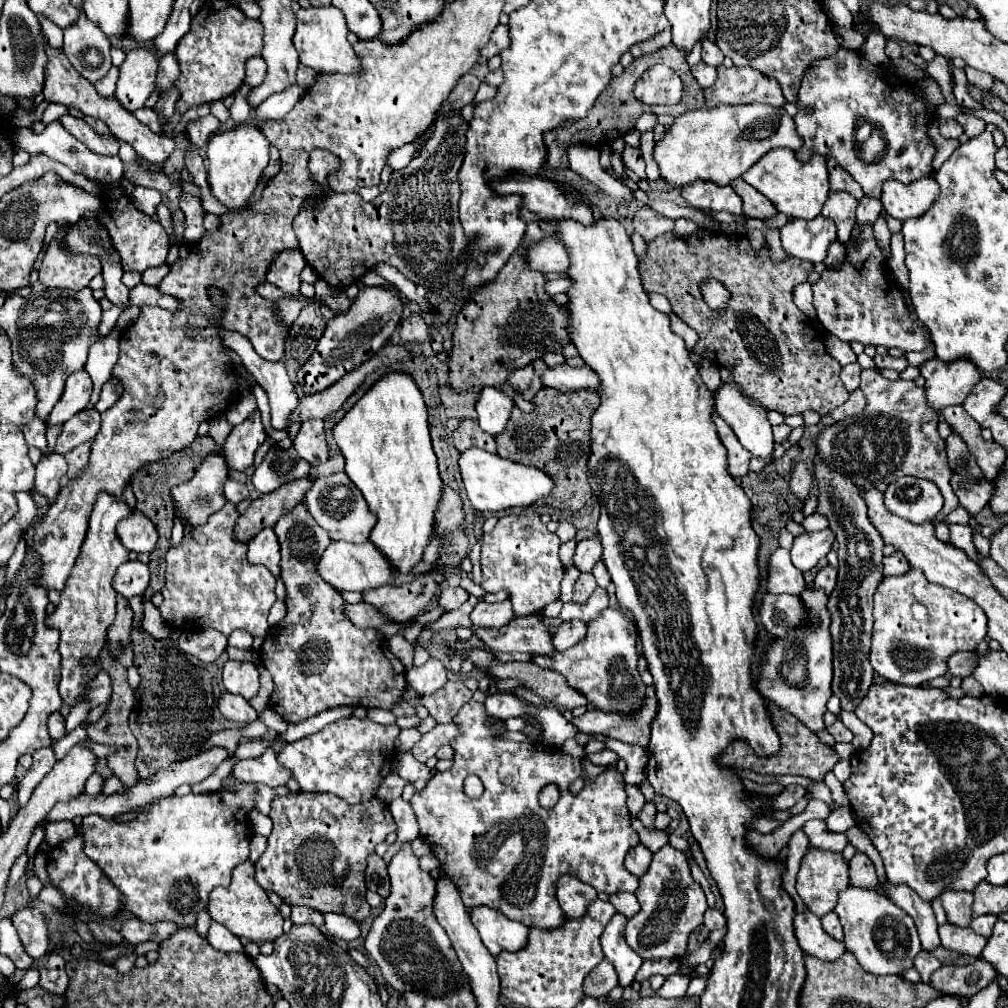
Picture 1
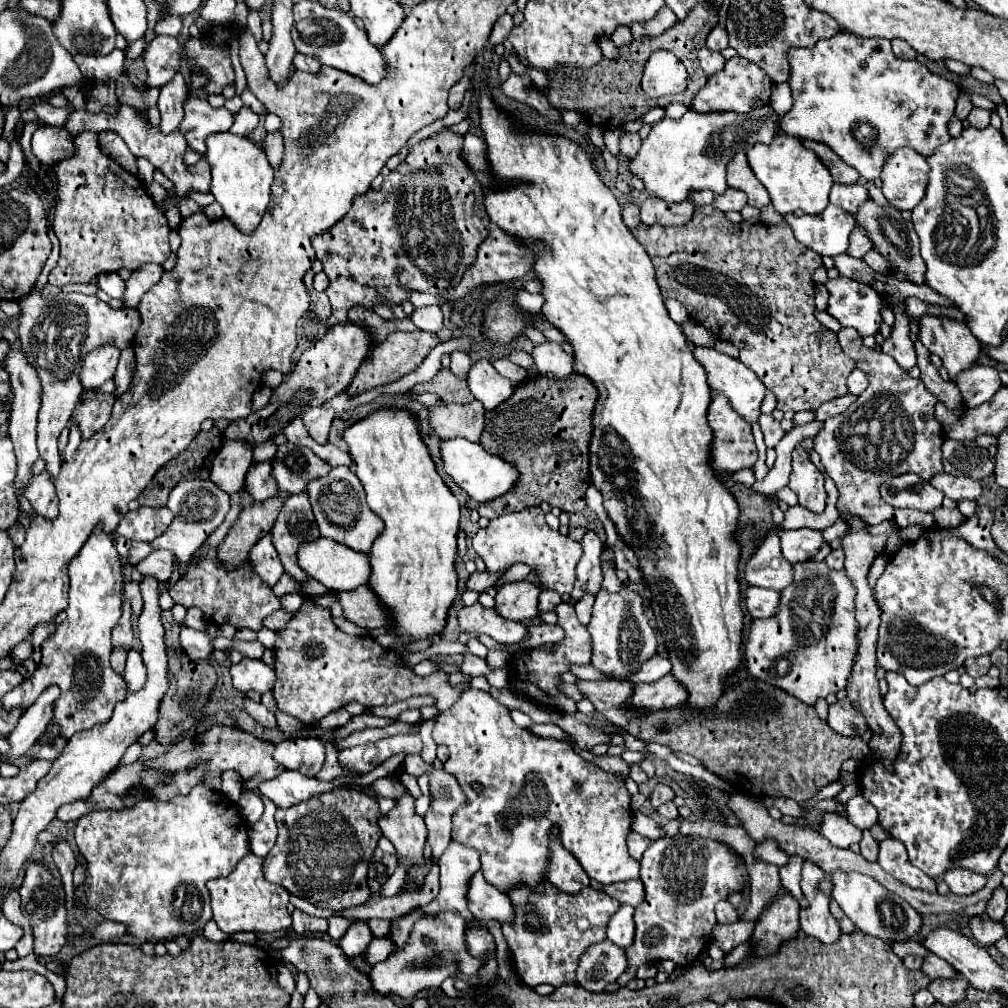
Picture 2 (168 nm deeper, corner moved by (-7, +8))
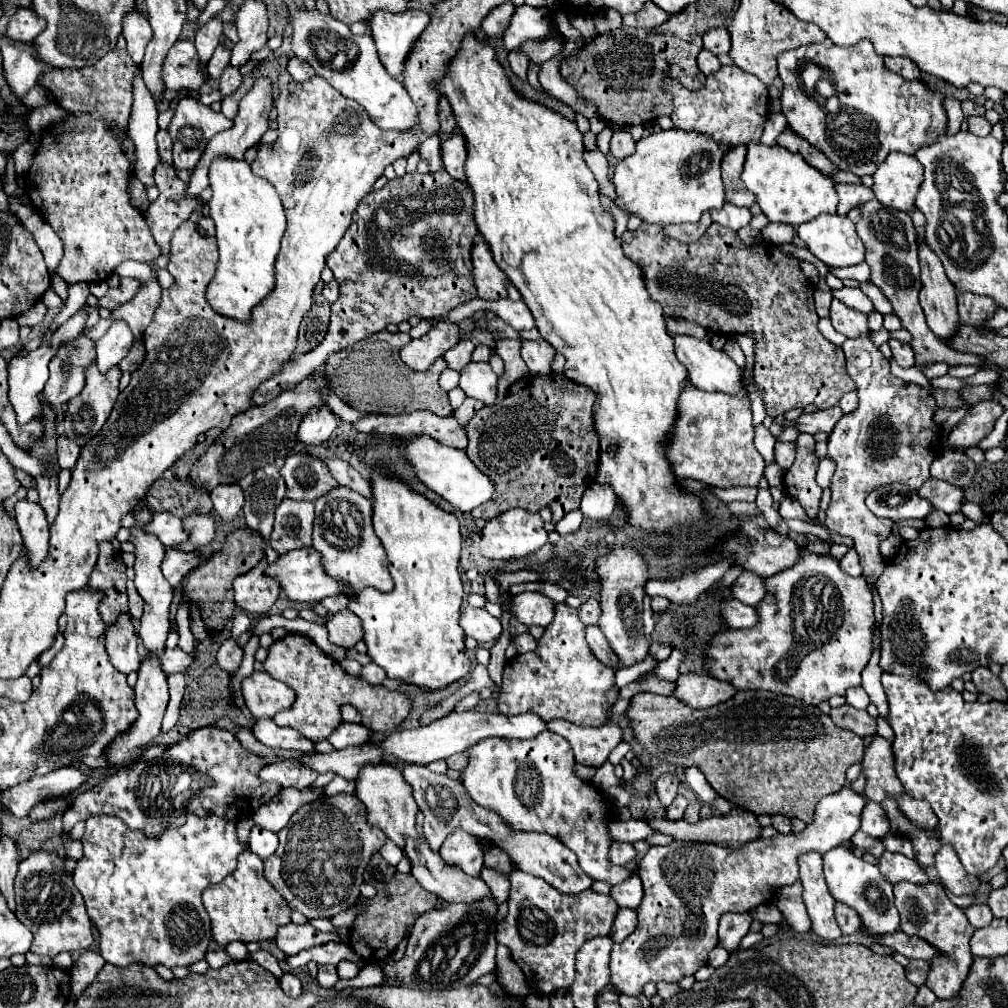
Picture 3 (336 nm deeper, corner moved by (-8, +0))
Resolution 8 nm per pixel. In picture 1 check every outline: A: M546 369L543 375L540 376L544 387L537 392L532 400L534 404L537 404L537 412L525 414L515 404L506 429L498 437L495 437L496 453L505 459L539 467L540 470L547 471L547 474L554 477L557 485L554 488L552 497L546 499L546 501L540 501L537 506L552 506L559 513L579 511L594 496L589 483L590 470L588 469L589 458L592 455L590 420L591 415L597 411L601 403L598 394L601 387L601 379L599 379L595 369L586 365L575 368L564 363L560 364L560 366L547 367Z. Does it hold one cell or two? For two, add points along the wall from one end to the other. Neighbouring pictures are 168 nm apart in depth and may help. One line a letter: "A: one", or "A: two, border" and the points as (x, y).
A: two, border (544, 386), (554, 387), (561, 391), (580, 389), (594, 390), (597, 393)

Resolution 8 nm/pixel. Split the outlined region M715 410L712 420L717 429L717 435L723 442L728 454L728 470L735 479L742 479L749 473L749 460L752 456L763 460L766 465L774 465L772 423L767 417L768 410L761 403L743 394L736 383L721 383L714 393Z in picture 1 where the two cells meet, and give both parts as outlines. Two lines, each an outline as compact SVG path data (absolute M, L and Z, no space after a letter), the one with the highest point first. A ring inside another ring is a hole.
M721 383L720 388L714 393L714 398L716 413L731 427L743 447L749 450L753 457L763 460L766 465L774 465L775 440L771 430L772 423L767 417L768 410L761 403L743 394L736 383Z
M713 413L712 420L717 429L717 435L723 442L728 454L728 470L735 479L742 479L749 473L749 460L752 458L751 452L745 449L738 438L735 437L731 427L719 417L719 414Z

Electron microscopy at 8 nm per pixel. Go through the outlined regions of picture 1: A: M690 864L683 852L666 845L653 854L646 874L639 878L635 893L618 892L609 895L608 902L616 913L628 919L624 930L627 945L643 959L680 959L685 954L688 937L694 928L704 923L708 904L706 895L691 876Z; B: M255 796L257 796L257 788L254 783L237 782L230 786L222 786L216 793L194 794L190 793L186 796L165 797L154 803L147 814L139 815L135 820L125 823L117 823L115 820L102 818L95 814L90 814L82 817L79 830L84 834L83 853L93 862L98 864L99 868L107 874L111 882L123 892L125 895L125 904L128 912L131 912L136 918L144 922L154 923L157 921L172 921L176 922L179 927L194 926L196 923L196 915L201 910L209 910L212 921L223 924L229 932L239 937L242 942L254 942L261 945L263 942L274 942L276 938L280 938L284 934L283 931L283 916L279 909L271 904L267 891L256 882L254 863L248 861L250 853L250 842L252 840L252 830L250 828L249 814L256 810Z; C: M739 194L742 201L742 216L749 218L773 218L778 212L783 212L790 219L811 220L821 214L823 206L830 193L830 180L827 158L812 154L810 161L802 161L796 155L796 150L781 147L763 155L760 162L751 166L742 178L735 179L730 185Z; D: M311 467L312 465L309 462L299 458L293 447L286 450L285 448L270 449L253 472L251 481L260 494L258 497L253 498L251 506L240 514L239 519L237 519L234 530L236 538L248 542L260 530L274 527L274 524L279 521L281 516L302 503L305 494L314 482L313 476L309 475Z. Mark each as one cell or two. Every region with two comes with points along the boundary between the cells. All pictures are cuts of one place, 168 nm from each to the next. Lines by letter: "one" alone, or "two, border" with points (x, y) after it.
A: two, border (635, 893), (634, 896), (638, 901), (639, 908), (628, 919)
B: two, border (247, 861), (242, 861), (232, 870), (228, 886), (218, 886), (211, 891), (206, 908)
C: two, border (742, 178), (759, 191), (778, 211)
D: two, border (308, 475), (298, 477), (295, 480), (280, 485), (276, 489), (259, 494)

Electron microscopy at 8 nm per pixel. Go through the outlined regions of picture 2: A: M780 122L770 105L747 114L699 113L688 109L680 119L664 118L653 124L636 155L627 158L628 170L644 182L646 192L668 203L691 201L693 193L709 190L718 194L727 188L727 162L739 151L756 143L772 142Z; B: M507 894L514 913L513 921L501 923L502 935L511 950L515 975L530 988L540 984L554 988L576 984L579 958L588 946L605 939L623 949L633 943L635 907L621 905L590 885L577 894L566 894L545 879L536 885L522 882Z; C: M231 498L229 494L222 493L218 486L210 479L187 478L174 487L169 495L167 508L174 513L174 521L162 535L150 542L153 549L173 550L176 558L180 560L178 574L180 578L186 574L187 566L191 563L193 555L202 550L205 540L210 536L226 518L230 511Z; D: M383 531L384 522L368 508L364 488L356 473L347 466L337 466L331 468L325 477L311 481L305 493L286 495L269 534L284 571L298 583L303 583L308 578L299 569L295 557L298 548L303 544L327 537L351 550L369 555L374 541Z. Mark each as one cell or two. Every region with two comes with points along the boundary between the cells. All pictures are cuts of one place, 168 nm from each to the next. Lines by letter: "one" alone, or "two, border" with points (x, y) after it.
A: one
B: two, border (620, 904), (607, 922), (607, 938)
C: one
D: two, border (306, 491), (311, 512), (318, 533), (321, 536)

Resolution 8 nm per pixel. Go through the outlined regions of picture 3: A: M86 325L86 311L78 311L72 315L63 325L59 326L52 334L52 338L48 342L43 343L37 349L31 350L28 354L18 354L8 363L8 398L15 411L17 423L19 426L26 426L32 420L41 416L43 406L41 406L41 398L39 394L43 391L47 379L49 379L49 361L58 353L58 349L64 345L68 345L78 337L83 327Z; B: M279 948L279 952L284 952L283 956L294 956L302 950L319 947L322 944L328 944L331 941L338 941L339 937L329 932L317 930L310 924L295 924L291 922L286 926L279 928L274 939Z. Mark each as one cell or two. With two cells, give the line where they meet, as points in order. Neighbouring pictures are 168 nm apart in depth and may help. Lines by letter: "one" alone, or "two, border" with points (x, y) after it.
A: one
B: one

